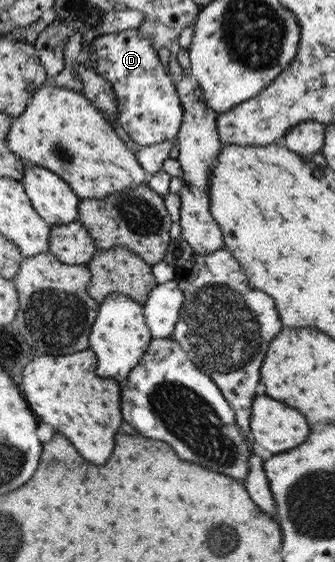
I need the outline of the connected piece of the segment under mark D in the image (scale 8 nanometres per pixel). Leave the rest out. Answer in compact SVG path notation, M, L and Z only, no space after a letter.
M138 25L124 31L95 36L87 49L91 67L113 89L118 123L134 143L146 147L172 140L180 129L183 109L164 66L158 62L157 51L150 47L149 37Z

